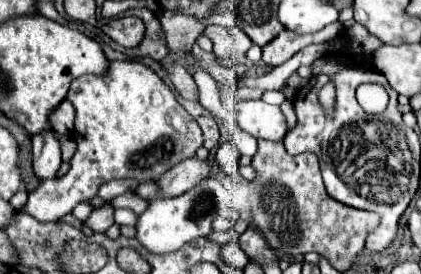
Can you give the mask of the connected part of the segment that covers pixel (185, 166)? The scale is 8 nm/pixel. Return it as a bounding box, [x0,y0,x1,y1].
[155,159,213,197]

